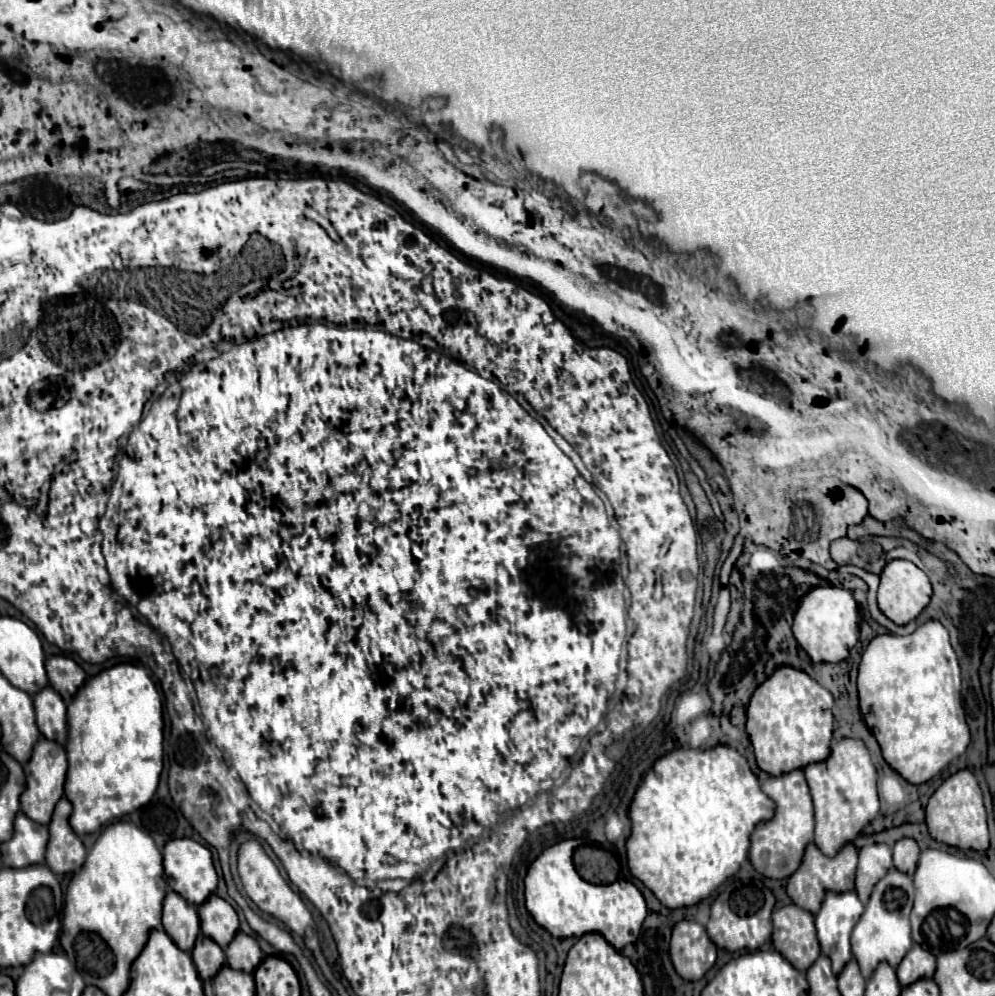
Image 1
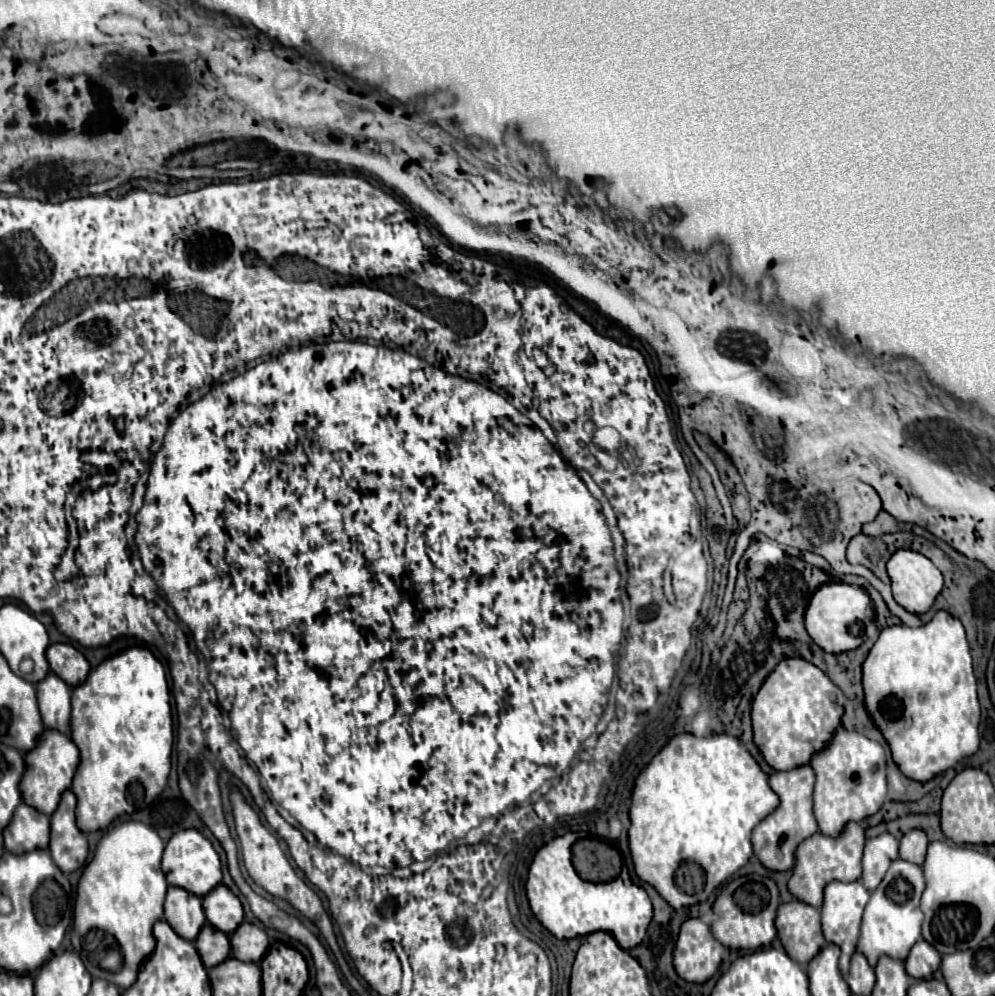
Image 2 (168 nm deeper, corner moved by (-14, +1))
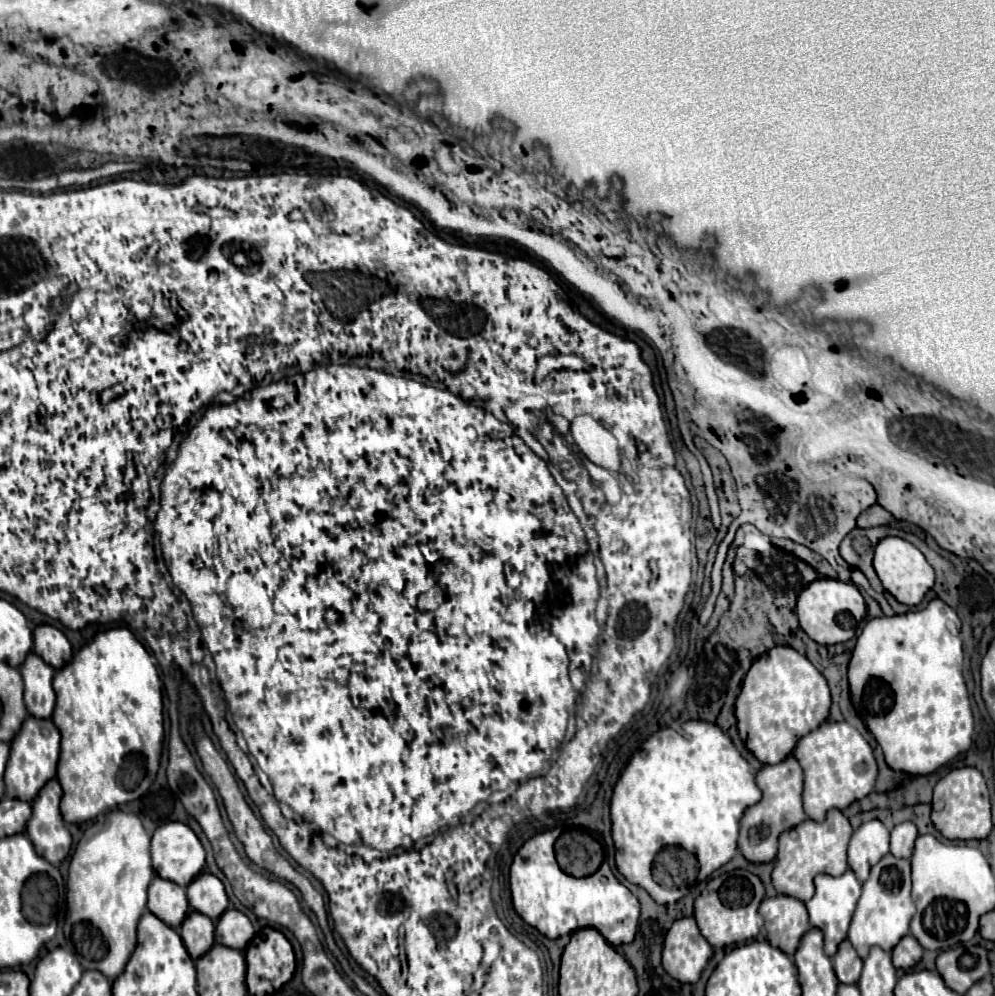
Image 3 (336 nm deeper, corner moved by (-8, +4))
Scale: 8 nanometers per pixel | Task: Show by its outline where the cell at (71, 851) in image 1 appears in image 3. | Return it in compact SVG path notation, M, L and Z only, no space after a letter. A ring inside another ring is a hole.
M51 779L41 789L41 795L37 795L37 799L31 803L33 819L27 827L27 835L33 841L35 851L39 847L39 855L53 865L59 865L73 845L71 833L65 827L65 821L59 811L61 797L63 789L59 781Z

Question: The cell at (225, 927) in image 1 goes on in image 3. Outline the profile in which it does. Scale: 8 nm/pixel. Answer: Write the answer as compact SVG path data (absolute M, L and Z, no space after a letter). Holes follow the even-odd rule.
M201 873L187 887L187 899L191 909L207 915L211 921L217 921L229 907L223 883L211 873Z

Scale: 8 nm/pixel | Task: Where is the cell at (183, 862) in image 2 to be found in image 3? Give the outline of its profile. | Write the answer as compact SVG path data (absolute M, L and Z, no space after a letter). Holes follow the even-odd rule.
M177 821L165 823L155 829L151 839L151 859L153 859L153 869L161 879L173 881L181 887L187 887L205 869L205 849L199 837L187 825Z

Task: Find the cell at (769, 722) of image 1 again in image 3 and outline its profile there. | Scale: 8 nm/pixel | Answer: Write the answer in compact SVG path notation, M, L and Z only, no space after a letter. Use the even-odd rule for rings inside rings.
M773 647L745 675L741 695L737 697L737 727L747 749L767 765L785 761L797 741L817 729L827 717L831 695L825 677L791 647Z

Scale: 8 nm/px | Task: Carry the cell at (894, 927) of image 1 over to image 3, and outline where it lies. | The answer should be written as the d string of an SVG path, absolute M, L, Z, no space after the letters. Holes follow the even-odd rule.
M891 853L885 855L873 869L869 879L863 883L863 893L853 913L847 939L855 947L861 959L867 959L873 945L891 953L893 947L909 935L909 923L915 915L915 905L911 901L911 863L909 859L895 859Z

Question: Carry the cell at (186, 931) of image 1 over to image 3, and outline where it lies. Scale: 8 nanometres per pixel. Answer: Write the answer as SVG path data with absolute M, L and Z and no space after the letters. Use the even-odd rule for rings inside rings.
M155 877L149 885L149 911L157 915L163 923L169 923L169 927L177 929L183 925L187 913L189 913L189 901L187 893L181 885Z

